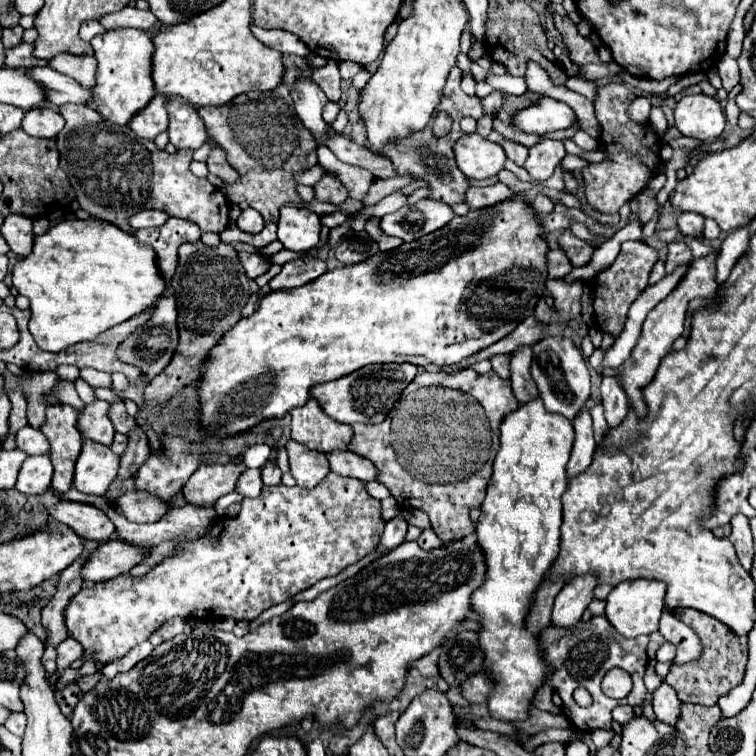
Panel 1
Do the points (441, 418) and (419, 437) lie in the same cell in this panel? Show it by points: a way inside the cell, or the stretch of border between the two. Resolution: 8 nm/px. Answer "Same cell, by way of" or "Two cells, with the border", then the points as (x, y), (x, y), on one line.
Same cell, by way of (426, 427)

